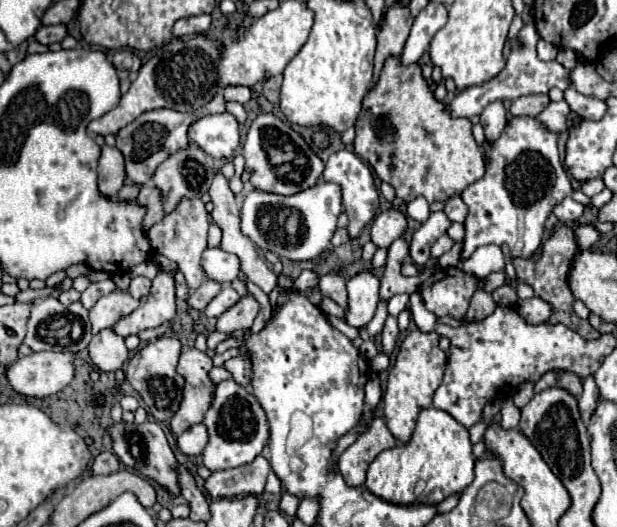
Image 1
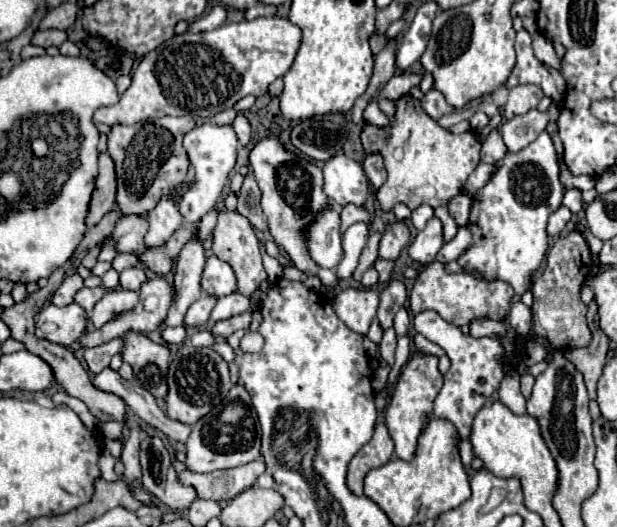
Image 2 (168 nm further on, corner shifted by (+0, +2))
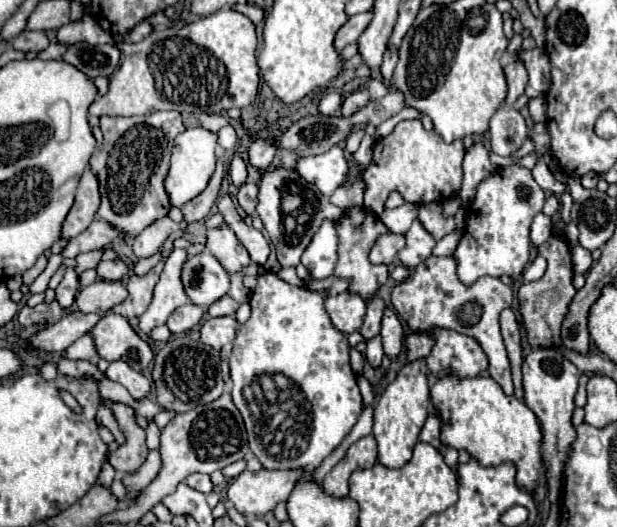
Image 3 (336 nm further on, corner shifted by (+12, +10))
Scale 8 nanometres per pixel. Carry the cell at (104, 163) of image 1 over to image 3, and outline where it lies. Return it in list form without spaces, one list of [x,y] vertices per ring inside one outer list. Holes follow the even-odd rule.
[[[86,168],[86,172],[82,174],[78,192],[76,192],[74,206],[62,224],[60,236],[70,240],[70,238],[78,236],[80,232],[84,232],[90,226],[90,222],[96,218],[98,206],[100,206],[100,194],[98,194],[96,176],[92,176],[92,170]]]

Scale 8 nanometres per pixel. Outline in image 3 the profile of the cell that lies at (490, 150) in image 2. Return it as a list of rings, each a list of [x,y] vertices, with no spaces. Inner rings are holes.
[[[474,142],[474,146],[464,156],[464,176],[462,176],[462,186],[458,192],[464,208],[468,208],[468,204],[474,200],[478,184],[494,172],[496,168],[490,164],[490,156],[486,148],[482,146],[482,142]]]

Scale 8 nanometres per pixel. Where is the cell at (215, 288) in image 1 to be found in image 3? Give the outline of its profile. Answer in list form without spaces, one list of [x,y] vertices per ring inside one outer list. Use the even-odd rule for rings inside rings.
[[[188,302],[188,304],[176,308],[176,312],[172,312],[166,326],[170,328],[172,334],[184,334],[184,332],[192,330],[200,322],[202,314],[204,314],[202,308],[196,308],[196,304]]]

